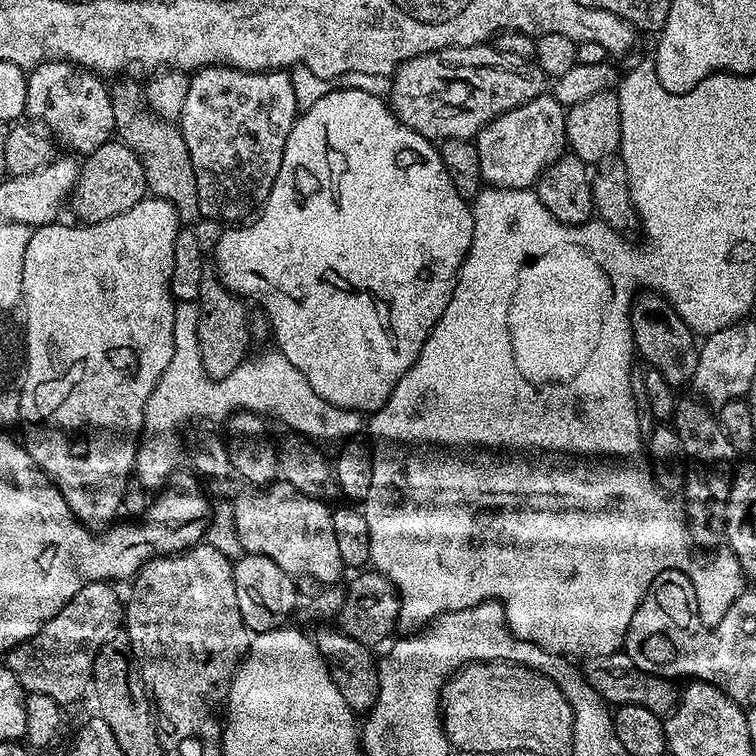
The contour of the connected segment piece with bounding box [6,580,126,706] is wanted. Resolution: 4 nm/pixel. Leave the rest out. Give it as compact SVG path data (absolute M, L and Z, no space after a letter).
M102 580L82 586L38 634L7 652L8 668L25 693L46 694L46 698L54 698L54 702L68 706L82 699L84 691L92 688L94 658L98 658L98 650L102 650L124 624L126 604L112 588L115 587L111 583Z

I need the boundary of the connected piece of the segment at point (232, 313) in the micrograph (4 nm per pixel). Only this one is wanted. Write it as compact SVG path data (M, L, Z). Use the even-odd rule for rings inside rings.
M216 274L202 278L198 318L198 345L202 356L205 376L222 381L243 363L248 352L248 312L244 304L224 285L225 281Z

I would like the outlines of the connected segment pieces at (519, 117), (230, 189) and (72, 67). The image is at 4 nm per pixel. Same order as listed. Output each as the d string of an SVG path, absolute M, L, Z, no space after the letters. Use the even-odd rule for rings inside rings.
M551 94L535 96L530 102L518 106L514 110L506 110L498 118L494 118L474 138L478 150L478 166L480 178L485 185L494 188L532 188L543 172L559 156L565 155L568 139L566 138L566 122L564 105L556 101Z
M212 64L191 73L178 127L182 138L186 138L186 150L190 150L190 162L198 182L199 212L203 219L214 218L224 224L236 224L243 221L240 219L254 205L253 210L263 205L274 186L274 178L278 178L286 138L290 138L297 115L294 82L287 71L243 72L227 64Z
M45 60L31 69L27 78L26 113L29 117L37 116L49 128L51 139L59 147L61 144L72 152L87 154L113 139L116 123L112 93L97 73L67 60Z

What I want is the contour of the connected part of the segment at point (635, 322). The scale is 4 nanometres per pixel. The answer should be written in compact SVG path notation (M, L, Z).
M651 290L641 291L632 302L630 322L635 351L651 371L662 374L662 378L666 378L666 382L673 386L687 385L692 381L700 353L698 340L665 296Z

